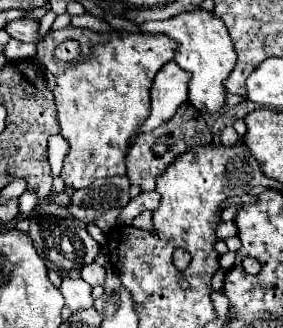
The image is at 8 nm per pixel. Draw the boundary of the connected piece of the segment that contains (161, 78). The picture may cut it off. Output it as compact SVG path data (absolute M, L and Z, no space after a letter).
M175 60L167 62L155 76L153 88L151 88L151 116L141 126L141 132L151 132L151 128L157 128L157 124L163 124L173 116L173 112L187 100L187 84L189 84L189 72L179 68Z

